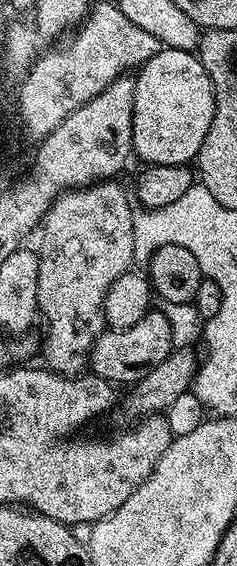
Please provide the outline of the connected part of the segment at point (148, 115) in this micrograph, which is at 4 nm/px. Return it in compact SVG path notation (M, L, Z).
M162 48L151 60L147 60L136 71L135 98L133 104L133 154L142 158L142 163L179 164L184 166L196 159L199 148L203 148L203 136L211 128L215 116L215 92L211 76L203 68L200 57L188 50Z

